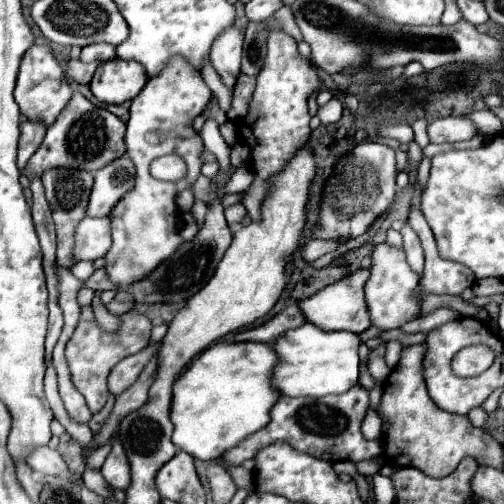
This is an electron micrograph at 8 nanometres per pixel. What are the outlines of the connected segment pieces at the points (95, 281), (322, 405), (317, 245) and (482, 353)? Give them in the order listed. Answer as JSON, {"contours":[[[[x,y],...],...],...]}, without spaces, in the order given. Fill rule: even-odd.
{"contours":[[[[96,270],[88,280],[84,280],[84,288],[90,288],[90,290],[112,290],[112,282],[106,278],[106,272],[104,270]]],[[[354,386],[352,390],[340,394],[340,396],[326,396],[326,398],[290,398],[282,396],[276,406],[272,408],[270,424],[264,426],[260,432],[254,432],[248,436],[248,440],[240,442],[236,448],[230,448],[224,452],[222,460],[226,464],[240,464],[248,458],[254,458],[254,454],[272,444],[272,442],[288,442],[292,448],[306,452],[310,456],[338,462],[338,460],[350,460],[350,462],[362,462],[378,458],[384,450],[382,440],[364,440],[360,426],[368,410],[368,390],[362,386]]],[[[311,239],[302,246],[301,255],[305,261],[313,262],[324,254],[334,251],[339,245],[339,242]]],[[[468,346],[454,356],[454,374],[472,378],[488,370],[494,362],[494,352],[488,346]]]]}

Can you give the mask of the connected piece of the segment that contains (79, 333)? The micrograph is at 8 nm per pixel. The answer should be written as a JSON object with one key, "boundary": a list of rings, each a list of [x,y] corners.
{"boundary":[[[128,312],[128,314],[122,314],[120,318],[122,318],[122,328],[116,334],[102,332],[96,322],[84,322],[82,320],[78,324],[76,332],[72,334],[68,346],[66,346],[66,358],[68,358],[70,372],[72,372],[72,382],[82,392],[82,396],[86,398],[88,408],[92,412],[98,412],[108,400],[108,384],[106,384],[106,380],[108,380],[110,370],[122,358],[140,352],[150,342],[152,324],[150,324],[150,320],[146,316],[142,316],[138,312]]]}

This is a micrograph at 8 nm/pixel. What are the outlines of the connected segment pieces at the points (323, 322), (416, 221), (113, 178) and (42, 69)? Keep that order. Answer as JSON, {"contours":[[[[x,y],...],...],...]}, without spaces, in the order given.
{"contours":[[[[358,270],[352,276],[346,276],[342,280],[338,280],[336,284],[326,286],[324,290],[316,292],[314,296],[310,296],[308,300],[304,300],[300,304],[300,310],[304,312],[306,320],[320,326],[322,330],[348,330],[348,332],[364,332],[370,328],[370,316],[368,316],[368,308],[366,308],[366,300],[364,300],[364,284],[368,280],[370,272],[368,270]]],[[[410,206],[406,220],[420,236],[424,256],[426,256],[426,268],[424,268],[424,276],[418,286],[418,298],[422,298],[426,292],[462,294],[466,288],[470,288],[476,282],[476,276],[472,276],[470,268],[464,268],[464,264],[456,264],[452,260],[444,260],[438,254],[434,234],[432,234],[424,214],[418,208]]],[[[126,154],[98,170],[98,174],[94,176],[86,216],[108,216],[116,202],[132,190],[134,174],[136,170]]],[[[48,44],[30,46],[26,50],[26,54],[22,56],[18,82],[16,82],[16,90],[14,90],[14,98],[16,98],[16,104],[20,106],[20,112],[30,120],[44,120],[46,126],[50,126],[56,120],[56,116],[60,114],[60,110],[68,104],[70,96],[72,96],[70,82],[64,78],[62,66],[54,56],[52,46],[48,46]]]]}

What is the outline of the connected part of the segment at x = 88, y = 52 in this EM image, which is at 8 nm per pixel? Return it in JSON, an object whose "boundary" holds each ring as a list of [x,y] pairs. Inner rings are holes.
{"boundary":[[[104,42],[82,48],[82,56],[80,56],[82,62],[92,62],[92,60],[104,62],[104,60],[112,60],[112,58],[116,58],[116,48],[112,44],[104,44]]]}

